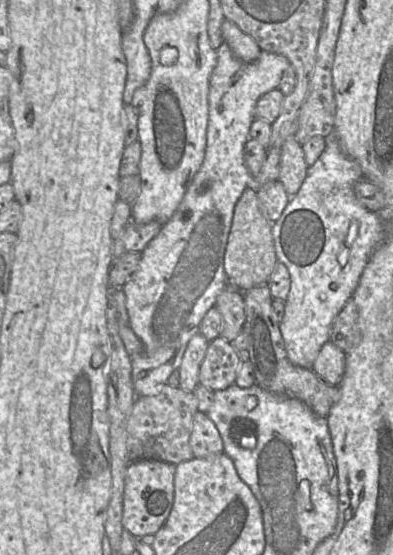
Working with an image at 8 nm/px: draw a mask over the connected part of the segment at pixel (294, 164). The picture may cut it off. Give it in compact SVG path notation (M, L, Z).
M294 136L283 144L280 154L279 181L292 197L299 191L308 170L302 145Z

